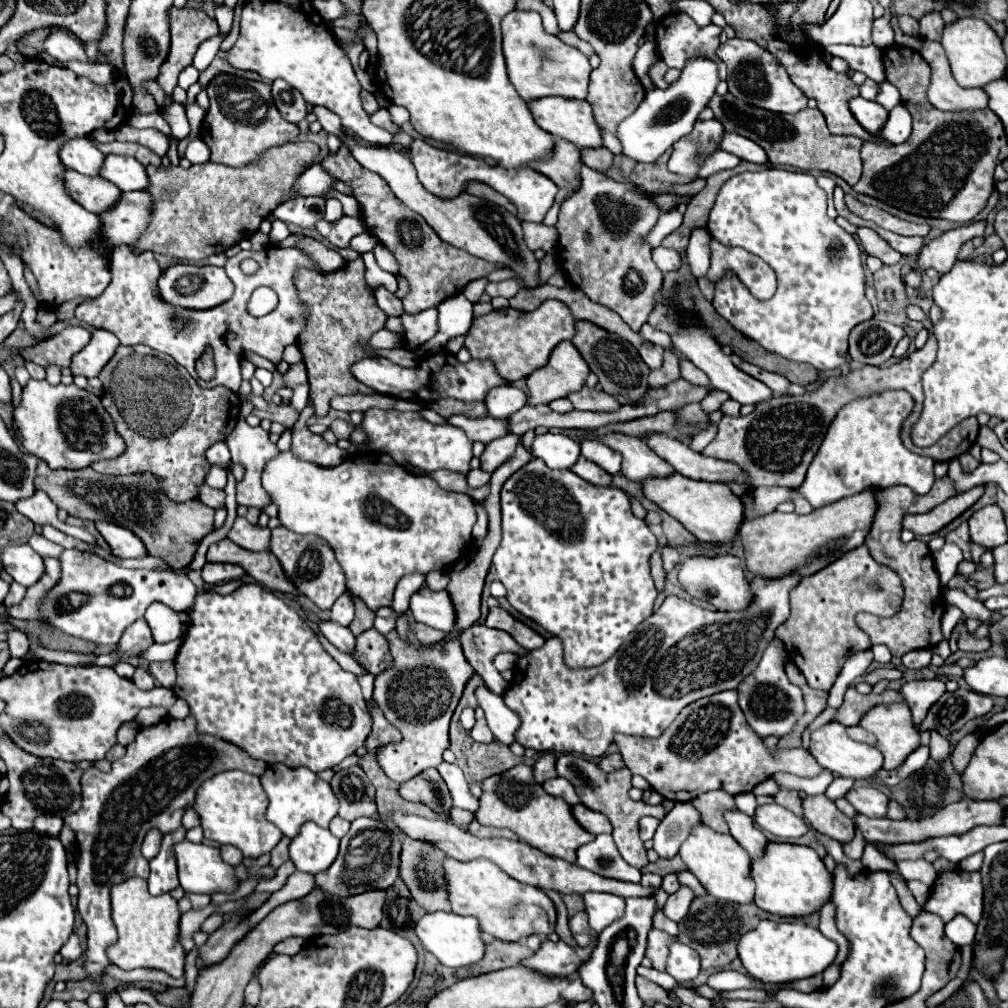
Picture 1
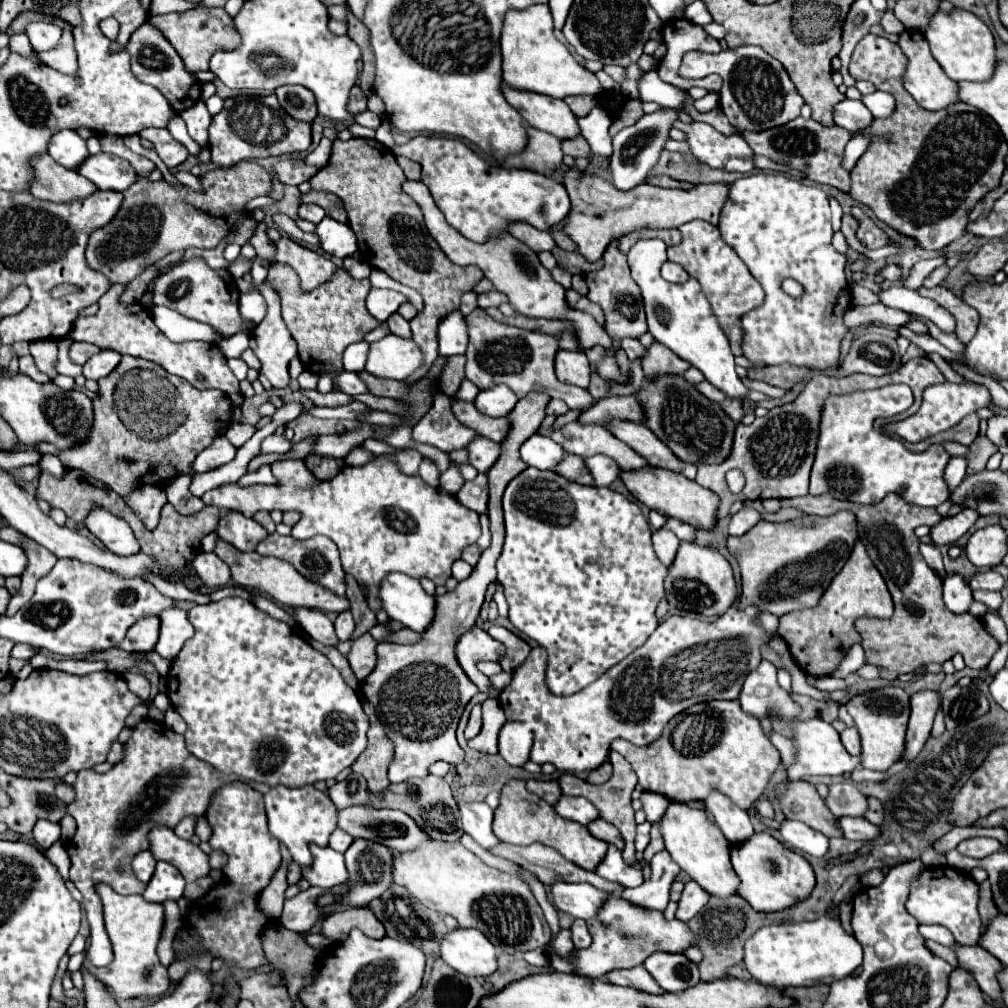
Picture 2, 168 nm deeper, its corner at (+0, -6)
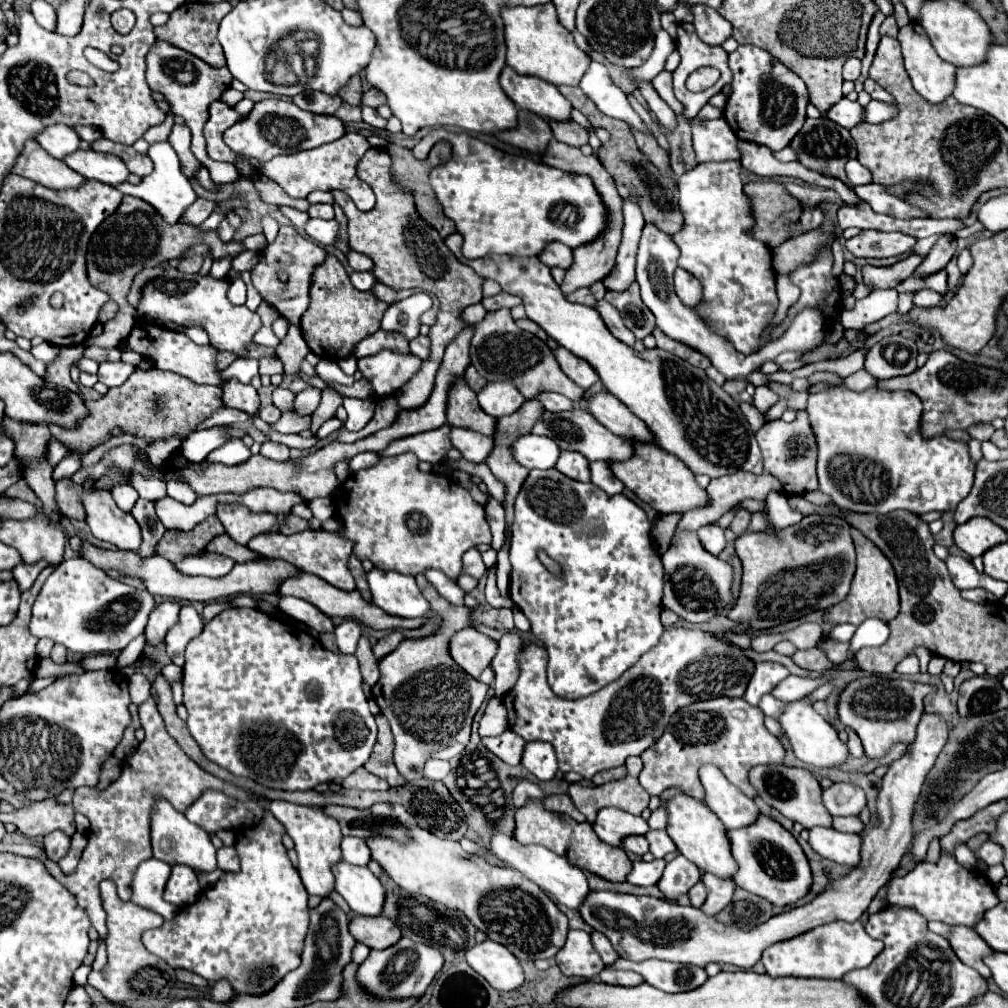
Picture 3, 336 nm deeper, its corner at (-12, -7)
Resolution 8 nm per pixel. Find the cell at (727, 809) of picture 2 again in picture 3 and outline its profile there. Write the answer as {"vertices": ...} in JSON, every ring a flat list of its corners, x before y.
{"vertices":[[703,766,699,778,707,792,707,806,721,818,727,830,747,828,757,820,759,808,755,806,755,802,743,796,743,792,733,786,717,766]]}

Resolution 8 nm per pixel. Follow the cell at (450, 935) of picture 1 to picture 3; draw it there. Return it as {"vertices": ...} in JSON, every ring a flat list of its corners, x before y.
{"vertices":[[483,940,465,952,467,964,481,974,497,990,515,990,523,984,523,970,519,960,493,940]]}

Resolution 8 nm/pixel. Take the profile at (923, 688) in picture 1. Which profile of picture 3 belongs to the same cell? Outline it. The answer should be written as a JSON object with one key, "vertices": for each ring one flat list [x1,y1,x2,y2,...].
{"vertices":[[923,714,919,726,917,726,917,738,909,746,909,750,895,760,887,774,883,776,883,788,879,792,879,826,867,830,865,834,865,854,863,858,869,858,869,866,857,866,851,874,847,874,841,880,833,880,811,904,787,910,783,914,777,914,763,922,761,926,743,932,737,926,725,926,717,922,715,918,705,916,699,908,693,906,679,906,669,904,661,898,649,898,649,896,631,896,631,894,619,894,619,892,591,892,581,904,579,912,583,918,601,918,597,920,597,930,603,932,611,942,615,952,621,958,629,958,631,962,643,962,643,960,669,960,669,962,683,962,683,964,695,964,705,966,709,962,725,962,735,964,739,968,751,968,759,962,761,952,781,940,793,938,799,932,807,932,809,928,833,922,833,920,845,920,855,922,867,910,877,890,891,878,891,872,899,866,901,856,911,846,911,812,913,804,917,800,917,792,921,792,921,784,925,780,925,772,933,766,933,760,939,756,941,748,947,742,947,722,941,714]]}

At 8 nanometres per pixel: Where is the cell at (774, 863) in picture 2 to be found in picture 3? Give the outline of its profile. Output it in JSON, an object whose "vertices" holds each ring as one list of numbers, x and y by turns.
{"vertices":[[761,814,757,818,757,824,751,824,749,828,741,828,737,832,727,832,727,836,731,842,733,858,739,864,739,870,733,878,737,886,769,900,775,906,793,904,809,892,813,884,809,860,803,854,797,840,793,838,793,834,789,834,779,822]]}

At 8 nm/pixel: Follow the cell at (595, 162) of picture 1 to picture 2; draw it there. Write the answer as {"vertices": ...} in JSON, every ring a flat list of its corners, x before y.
{"vertices":[[583,137,563,139,561,149,563,149,565,155,571,155,571,157,589,157,589,153,591,153,591,149,589,149,589,145]]}

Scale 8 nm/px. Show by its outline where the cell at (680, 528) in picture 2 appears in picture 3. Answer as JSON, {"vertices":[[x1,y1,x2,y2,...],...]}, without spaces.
{"vertices":[[701,526,697,530,697,536,699,536,703,548,709,550,711,554,719,554,725,548,725,536,719,526]]}

